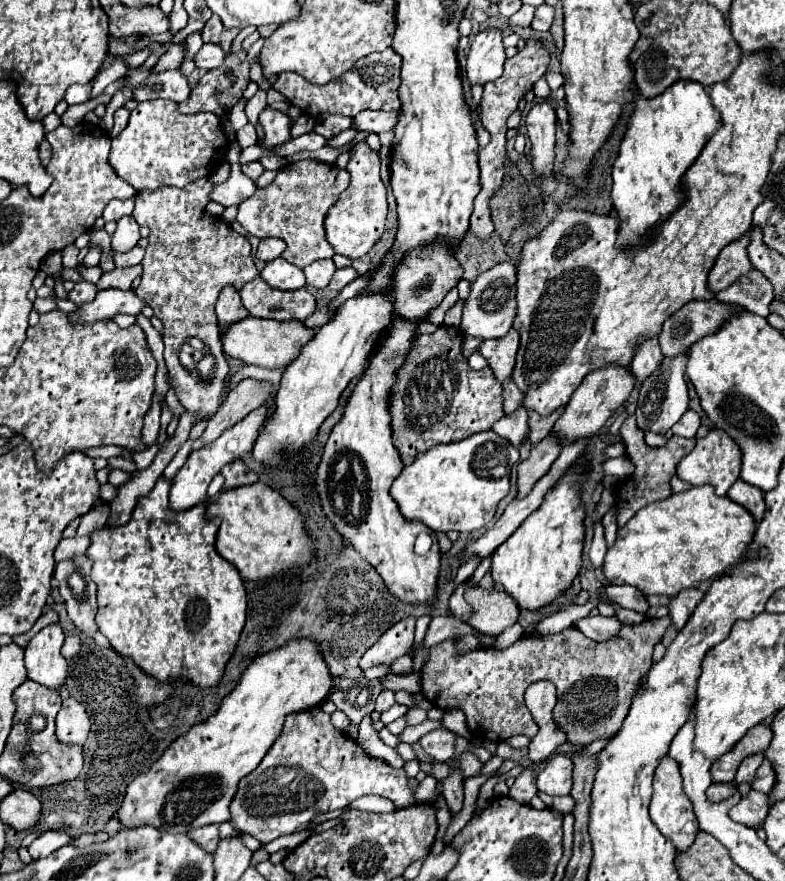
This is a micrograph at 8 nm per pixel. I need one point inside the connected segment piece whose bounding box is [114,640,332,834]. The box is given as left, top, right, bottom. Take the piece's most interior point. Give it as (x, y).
(191, 785)

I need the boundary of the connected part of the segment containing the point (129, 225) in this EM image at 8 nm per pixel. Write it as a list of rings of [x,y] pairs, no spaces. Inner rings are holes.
[[[122,216],[118,220],[116,232],[112,234],[112,248],[116,252],[132,250],[138,244],[138,240],[140,240],[140,232],[138,230],[140,230],[140,226],[138,226],[138,222],[132,216]]]

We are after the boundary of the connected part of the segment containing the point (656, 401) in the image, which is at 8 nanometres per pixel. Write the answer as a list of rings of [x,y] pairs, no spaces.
[[[688,350],[680,352],[674,358],[664,356],[662,364],[642,382],[638,406],[636,406],[636,420],[638,420],[640,430],[652,430],[656,434],[664,434],[688,410],[688,388],[686,388],[686,380],[684,380],[686,364],[688,364]]]

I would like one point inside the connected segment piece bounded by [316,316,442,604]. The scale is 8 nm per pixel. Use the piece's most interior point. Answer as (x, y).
(364, 513)

